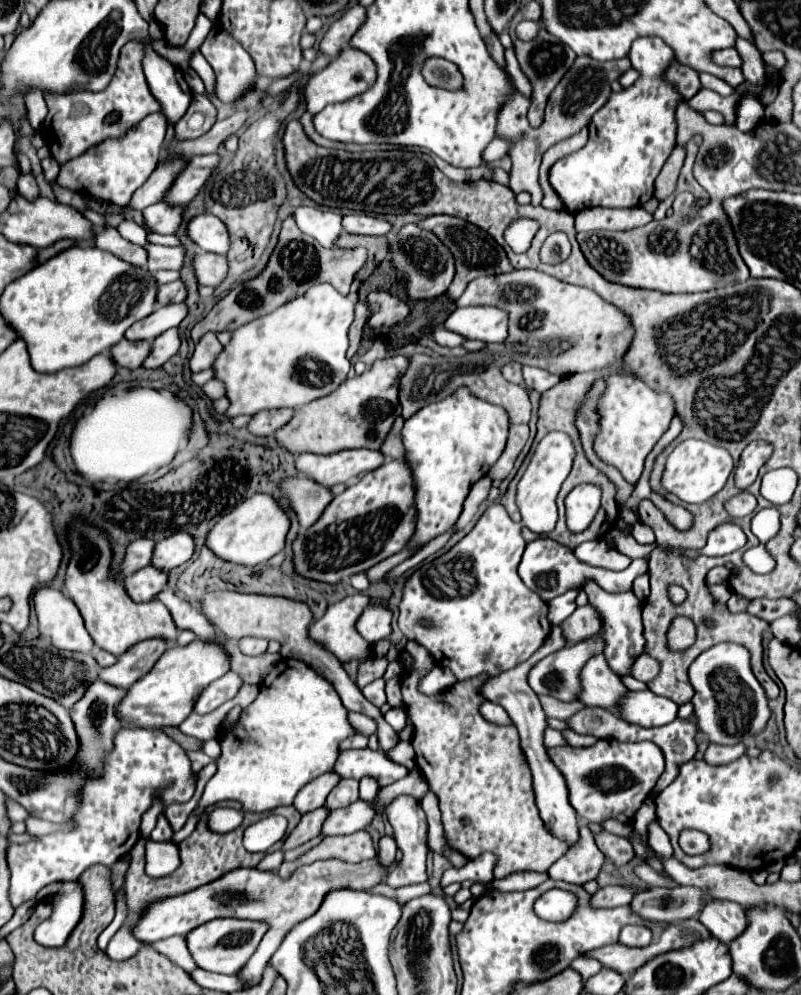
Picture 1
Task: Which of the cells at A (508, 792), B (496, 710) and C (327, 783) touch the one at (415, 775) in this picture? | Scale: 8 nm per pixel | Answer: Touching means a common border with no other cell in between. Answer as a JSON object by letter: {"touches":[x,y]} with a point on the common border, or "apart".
{"A":{"touches":[423,775]},"B":"apart","C":"apart"}

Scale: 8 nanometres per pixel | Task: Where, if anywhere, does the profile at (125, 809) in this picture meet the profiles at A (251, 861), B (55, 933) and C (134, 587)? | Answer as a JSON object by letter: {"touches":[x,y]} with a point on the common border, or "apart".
{"A":{"touches":[134,845]},"B":{"touches":[53,882]},"C":"apart"}

